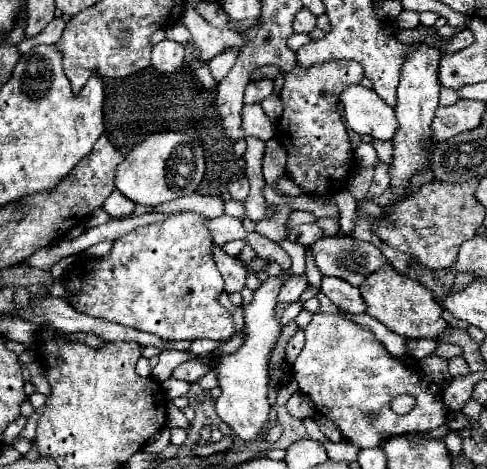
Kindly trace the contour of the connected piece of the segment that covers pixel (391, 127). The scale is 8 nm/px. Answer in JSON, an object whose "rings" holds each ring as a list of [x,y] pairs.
{"rings":[[[353,84],[339,94],[345,122],[357,134],[371,134],[379,140],[391,140],[397,132],[395,112],[373,90]]]}

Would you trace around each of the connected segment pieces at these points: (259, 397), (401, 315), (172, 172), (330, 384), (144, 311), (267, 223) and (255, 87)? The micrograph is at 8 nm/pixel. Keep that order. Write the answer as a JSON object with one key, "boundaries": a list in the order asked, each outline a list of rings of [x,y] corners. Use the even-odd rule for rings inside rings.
{"boundaries":[[[[283,270],[279,276],[267,278],[253,292],[253,300],[249,304],[243,304],[245,342],[235,352],[215,354],[215,360],[211,364],[211,370],[217,374],[219,388],[221,388],[221,396],[215,402],[217,414],[245,442],[257,438],[259,430],[267,422],[267,414],[269,414],[269,402],[267,402],[269,360],[271,360],[271,352],[273,352],[275,342],[277,342],[279,332],[281,332],[281,324],[277,320],[275,306],[277,306],[279,290],[287,282],[287,278],[289,278],[289,274]]],[[[383,266],[377,272],[373,272],[359,286],[359,290],[367,304],[367,314],[377,318],[379,322],[383,322],[395,334],[401,334],[411,340],[417,340],[417,338],[437,340],[449,330],[449,324],[441,318],[441,306],[435,300],[433,292],[429,288],[421,286],[419,282],[415,282],[407,276],[401,276],[391,266]]],[[[157,132],[139,142],[119,164],[115,174],[115,188],[135,204],[157,206],[161,202],[193,194],[203,174],[205,154],[201,144],[193,136],[181,132]]],[[[315,314],[304,334],[303,350],[293,362],[299,392],[307,394],[317,412],[331,418],[351,444],[377,448],[395,434],[427,432],[445,424],[447,406],[441,400],[443,390],[423,372],[395,360],[371,330],[341,316]],[[399,394],[409,394],[417,400],[413,410],[403,416],[391,410],[391,400]]],[[[191,210],[167,216],[159,224],[141,226],[119,240],[115,240],[111,252],[99,260],[85,260],[65,272],[59,280],[65,282],[67,302],[89,316],[99,316],[123,326],[131,326],[165,340],[227,340],[233,336],[233,318],[219,304],[223,292],[223,278],[213,260],[213,236],[207,226],[209,218]]],[[[279,204],[275,206],[275,216],[273,218],[263,218],[259,224],[257,224],[257,232],[269,240],[283,240],[287,238],[286,222],[291,214],[291,209],[285,204]]],[[[261,80],[261,82],[251,82],[245,88],[245,104],[259,104],[267,96],[273,94],[273,80]]]]}

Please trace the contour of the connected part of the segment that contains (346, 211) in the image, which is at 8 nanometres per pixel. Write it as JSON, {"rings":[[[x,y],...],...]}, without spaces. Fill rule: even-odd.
{"rings":[[[346,189],[335,192],[335,194],[333,194],[333,200],[341,216],[341,230],[343,230],[345,236],[351,236],[356,216],[356,200]]]}

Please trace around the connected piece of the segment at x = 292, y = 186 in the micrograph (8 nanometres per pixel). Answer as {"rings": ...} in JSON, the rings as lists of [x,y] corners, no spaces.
{"rings":[[[279,178],[279,184],[277,184],[279,192],[283,194],[289,194],[289,196],[303,196],[303,190],[289,178]]]}

